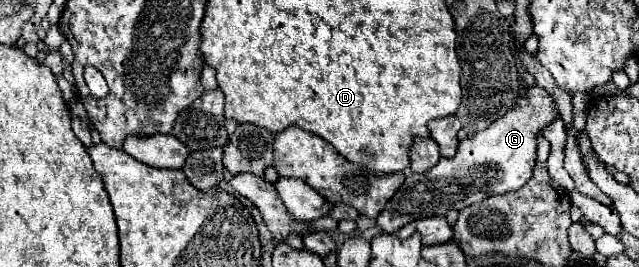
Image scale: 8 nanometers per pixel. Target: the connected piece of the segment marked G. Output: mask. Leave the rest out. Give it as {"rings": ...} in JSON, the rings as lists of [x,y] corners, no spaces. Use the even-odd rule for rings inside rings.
{"rings":[[[529,87],[529,97],[519,99],[513,109],[509,109],[487,129],[479,131],[475,137],[463,139],[455,157],[441,157],[439,163],[427,173],[413,173],[407,177],[397,189],[397,195],[379,213],[377,225],[385,233],[395,233],[413,219],[425,219],[431,215],[445,217],[451,209],[461,211],[487,197],[521,189],[533,173],[535,137],[553,117],[557,117],[557,105],[553,97],[541,87]]]}

